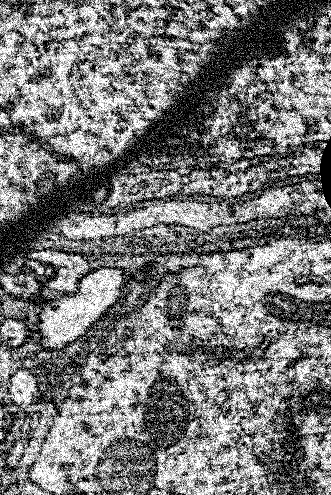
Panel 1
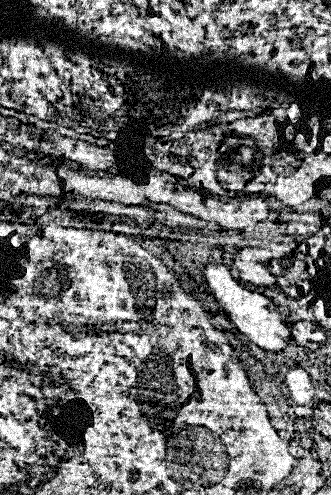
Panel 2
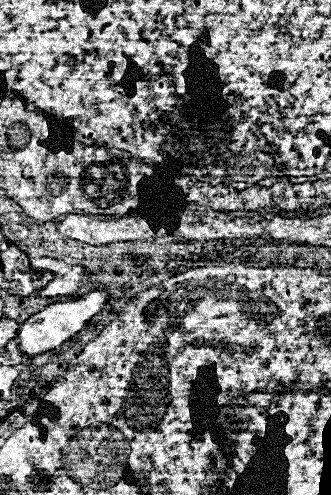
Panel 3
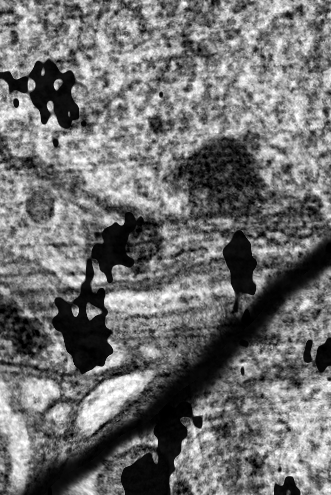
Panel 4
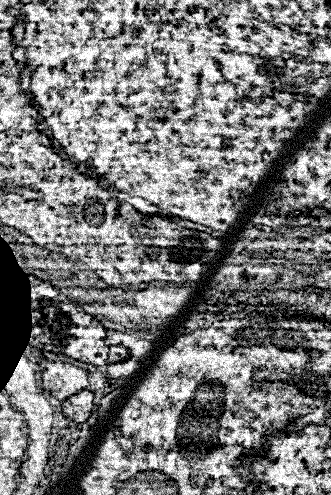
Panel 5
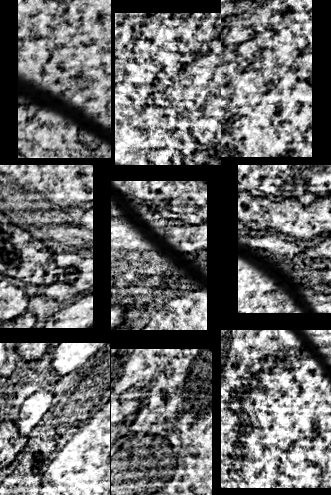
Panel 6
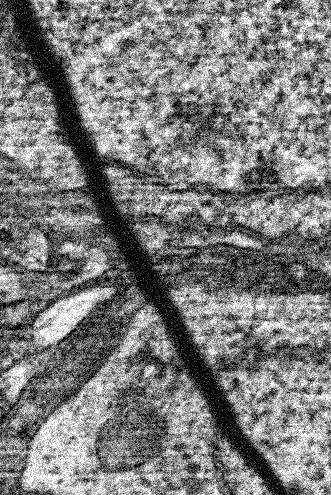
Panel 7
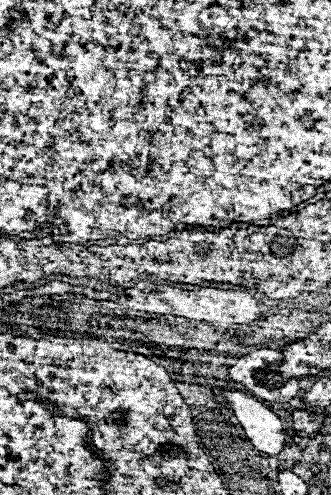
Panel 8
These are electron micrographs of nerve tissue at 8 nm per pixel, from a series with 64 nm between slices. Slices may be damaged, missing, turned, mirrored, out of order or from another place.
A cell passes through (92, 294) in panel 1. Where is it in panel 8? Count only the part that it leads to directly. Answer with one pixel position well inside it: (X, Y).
(264, 431)

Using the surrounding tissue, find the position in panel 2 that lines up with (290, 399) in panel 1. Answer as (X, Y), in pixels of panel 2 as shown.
(34, 379)

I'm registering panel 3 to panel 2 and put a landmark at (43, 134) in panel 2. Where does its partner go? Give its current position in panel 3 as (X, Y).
(299, 186)

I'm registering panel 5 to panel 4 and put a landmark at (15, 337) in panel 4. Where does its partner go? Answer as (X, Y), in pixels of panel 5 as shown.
(54, 326)

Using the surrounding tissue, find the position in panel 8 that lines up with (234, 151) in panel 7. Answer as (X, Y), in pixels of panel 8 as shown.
(83, 203)

